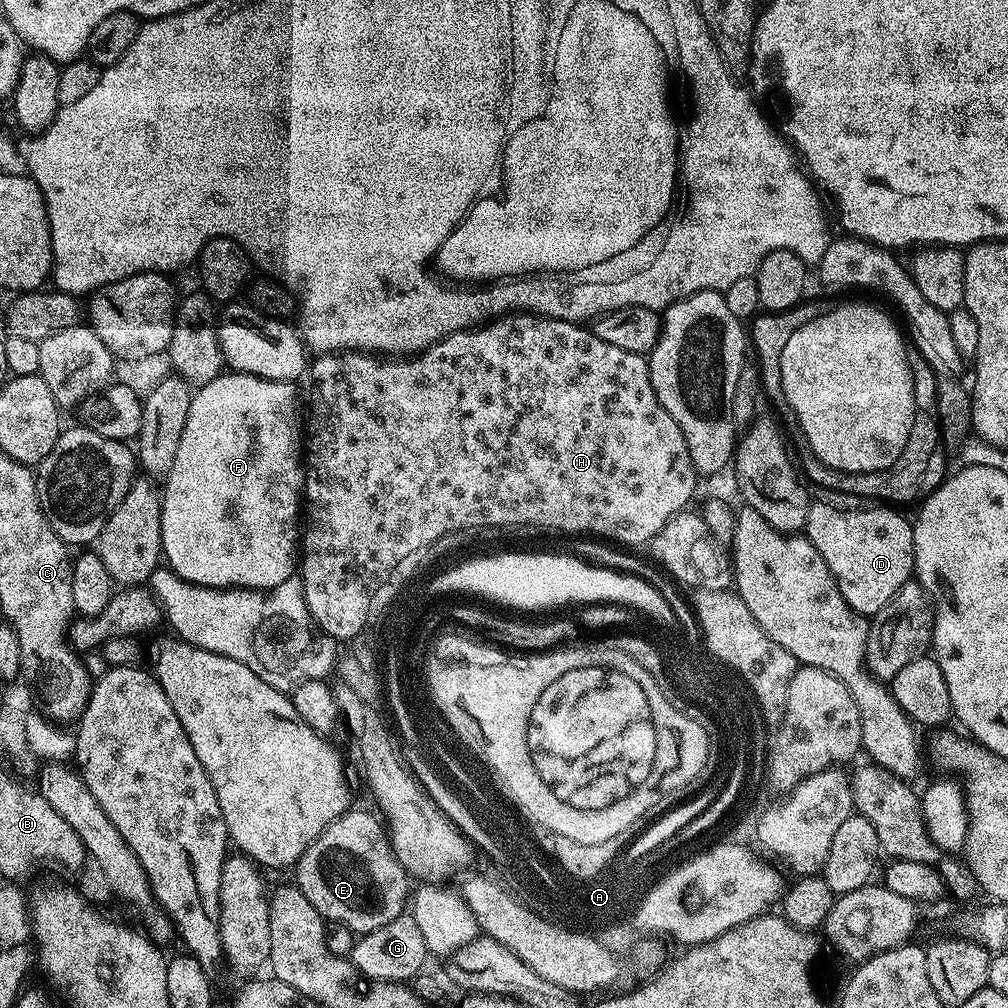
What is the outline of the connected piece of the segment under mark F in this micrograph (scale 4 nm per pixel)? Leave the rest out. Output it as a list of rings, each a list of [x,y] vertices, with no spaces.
[[[225,371],[214,382],[195,389],[190,402],[190,414],[186,414],[186,430],[182,430],[182,442],[178,442],[178,455],[170,466],[162,484],[160,517],[162,518],[163,559],[178,578],[202,588],[251,588],[267,590],[286,582],[286,578],[298,572],[298,521],[302,516],[304,491],[304,462],[302,459],[302,400],[296,397],[295,383],[287,380],[267,380],[245,372]]]

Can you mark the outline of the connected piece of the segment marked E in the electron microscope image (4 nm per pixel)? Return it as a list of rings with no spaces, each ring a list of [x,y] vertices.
[[[349,810],[343,812],[334,822],[330,822],[330,826],[326,826],[326,830],[322,830],[320,837],[300,855],[300,859],[294,865],[295,872],[294,883],[302,890],[302,894],[306,894],[310,906],[314,906],[314,910],[318,910],[318,914],[324,917],[325,921],[342,922],[346,926],[350,926],[350,930],[357,934],[373,932],[374,930],[378,930],[378,926],[386,926],[386,922],[394,922],[394,918],[405,915],[406,909],[410,904],[410,887],[408,888],[409,873],[406,871],[404,865],[401,864],[400,857],[393,852],[392,842],[385,825],[383,823],[379,824],[368,812]]]

